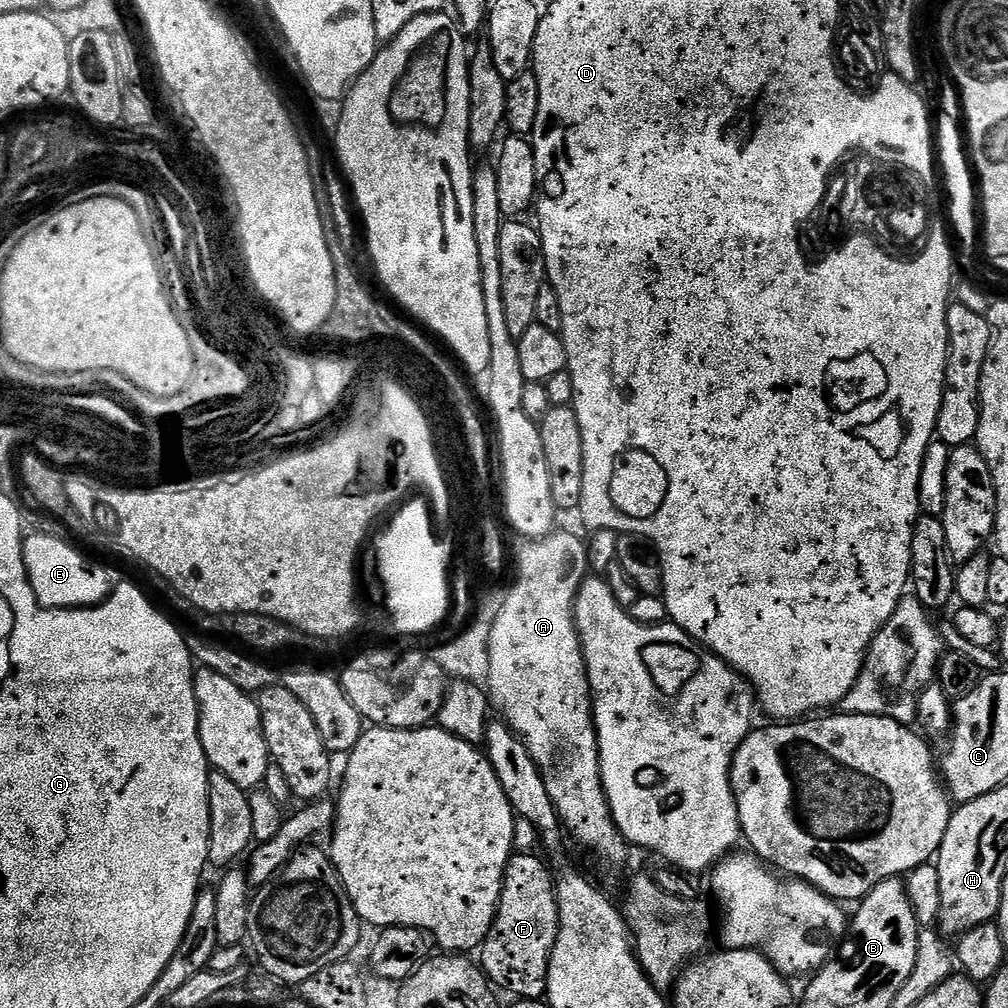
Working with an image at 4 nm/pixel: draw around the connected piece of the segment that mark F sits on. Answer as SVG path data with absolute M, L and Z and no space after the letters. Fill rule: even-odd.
M536 854L513 855L504 871L496 921L478 949L479 967L497 989L505 988L516 998L544 1000L548 991L548 967L559 925L556 880L551 870Z

